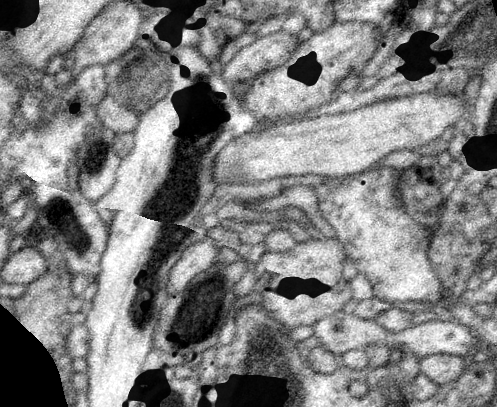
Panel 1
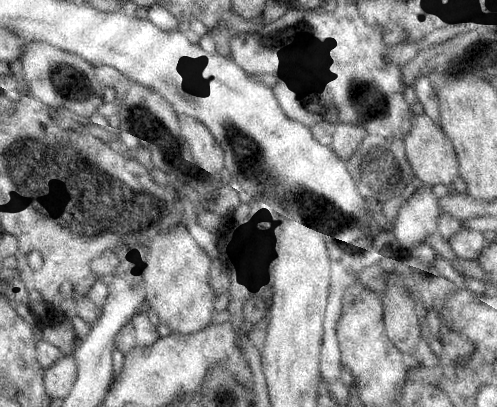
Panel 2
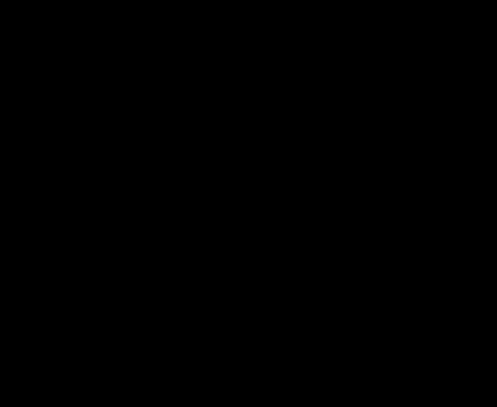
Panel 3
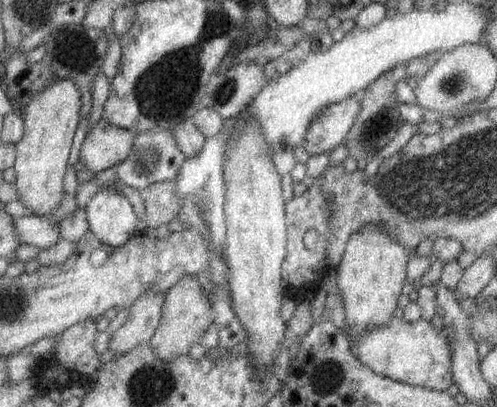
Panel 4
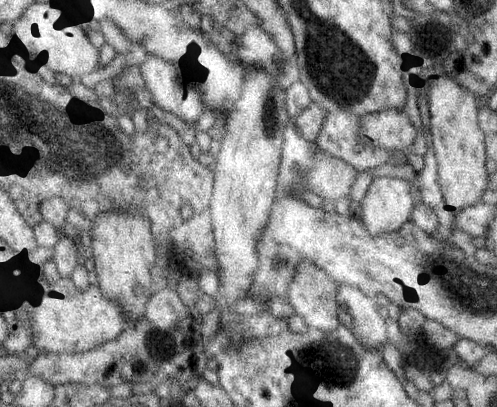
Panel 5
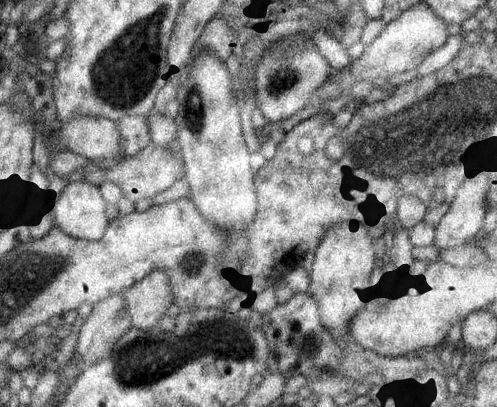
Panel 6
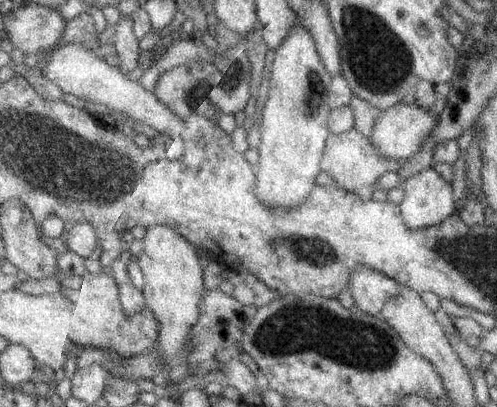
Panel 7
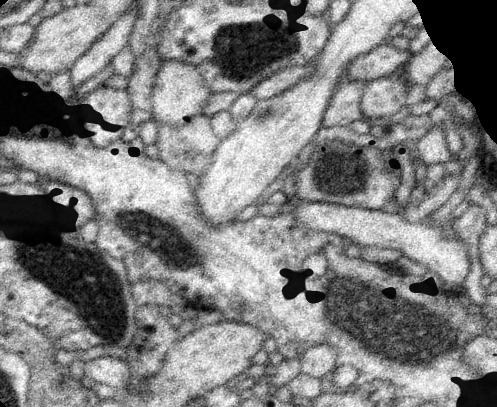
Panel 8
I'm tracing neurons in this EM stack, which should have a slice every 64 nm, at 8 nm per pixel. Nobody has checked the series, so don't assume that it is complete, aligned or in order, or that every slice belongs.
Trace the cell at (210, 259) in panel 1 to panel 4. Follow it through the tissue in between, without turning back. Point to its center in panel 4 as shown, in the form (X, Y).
(330, 129)

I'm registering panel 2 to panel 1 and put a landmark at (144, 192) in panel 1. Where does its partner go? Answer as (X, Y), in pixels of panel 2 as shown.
(272, 141)

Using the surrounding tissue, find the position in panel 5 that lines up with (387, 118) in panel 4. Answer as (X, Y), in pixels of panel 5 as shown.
(118, 83)

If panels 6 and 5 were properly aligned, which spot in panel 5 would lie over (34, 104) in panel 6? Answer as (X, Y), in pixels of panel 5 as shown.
(430, 99)

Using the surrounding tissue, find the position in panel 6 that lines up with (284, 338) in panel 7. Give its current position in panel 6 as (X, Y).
(232, 346)

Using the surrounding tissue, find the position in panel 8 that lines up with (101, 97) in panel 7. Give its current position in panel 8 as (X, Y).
(408, 252)

